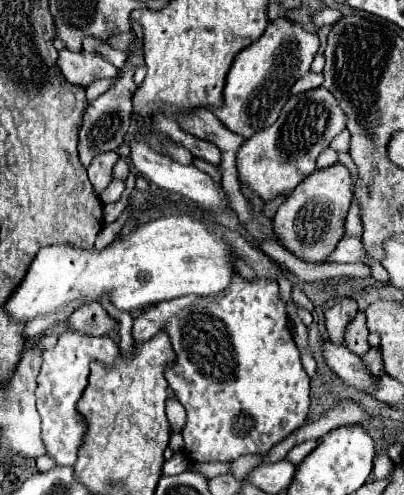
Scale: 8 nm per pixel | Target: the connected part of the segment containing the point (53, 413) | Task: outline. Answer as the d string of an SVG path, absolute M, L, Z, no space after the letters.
M67 330L59 336L57 346L45 350L41 358L43 362L41 362L41 372L37 376L35 396L37 396L37 410L43 422L43 442L47 446L47 454L55 458L57 466L73 466L77 460L77 452L83 446L87 434L87 420L77 410L77 402L87 386L89 364L101 362L107 368L115 366L119 358L119 346L109 336L93 338L81 332Z

